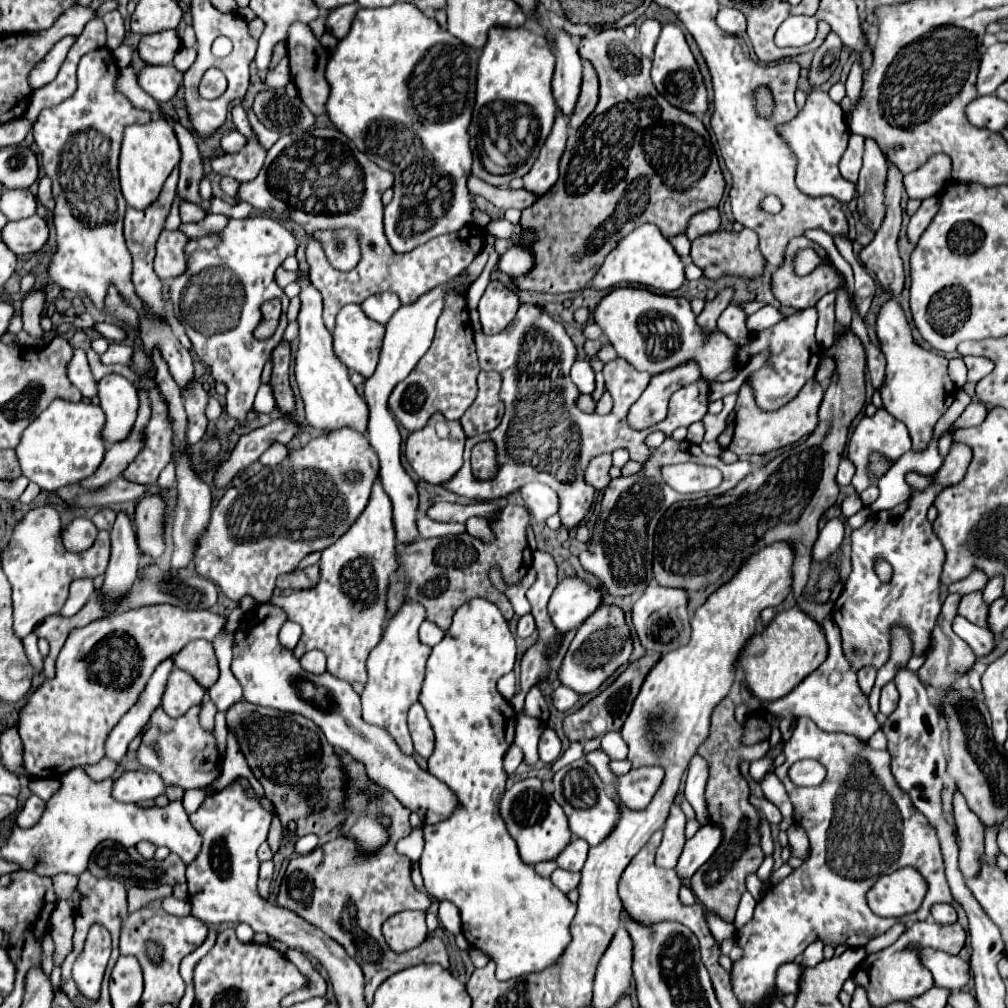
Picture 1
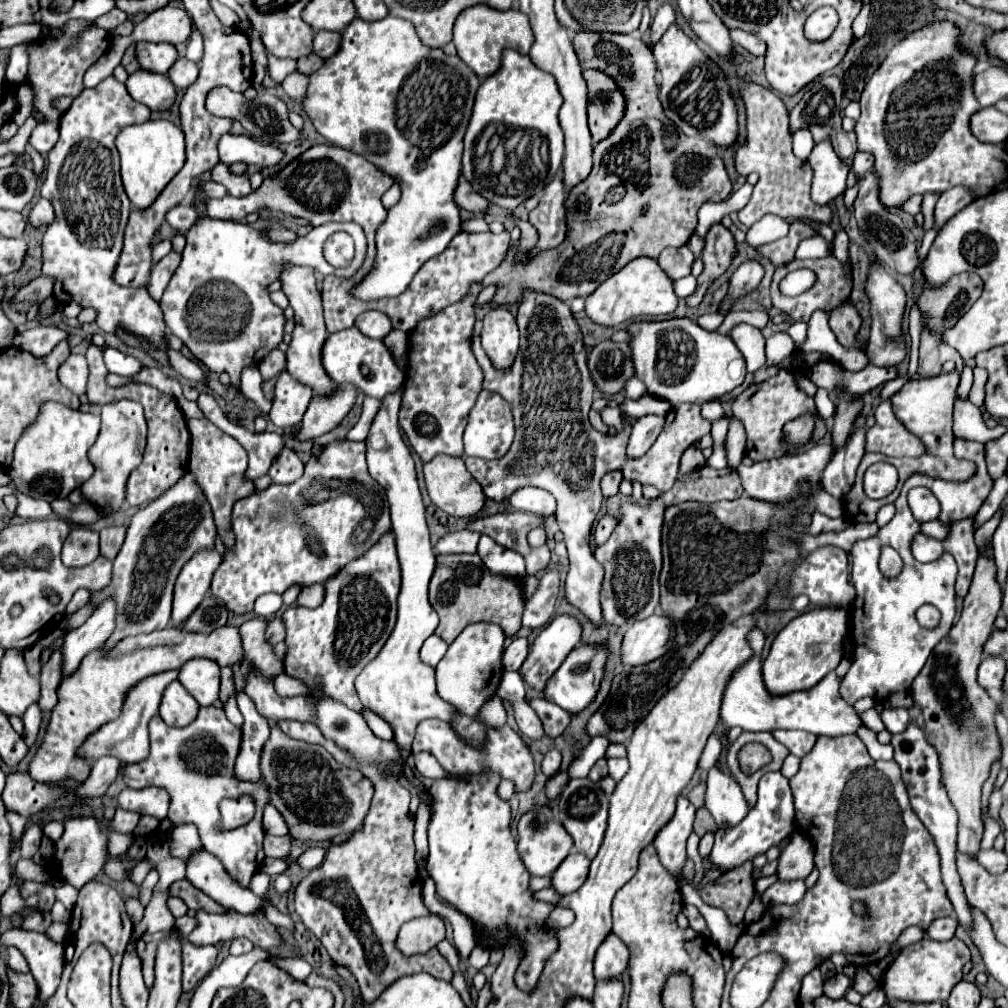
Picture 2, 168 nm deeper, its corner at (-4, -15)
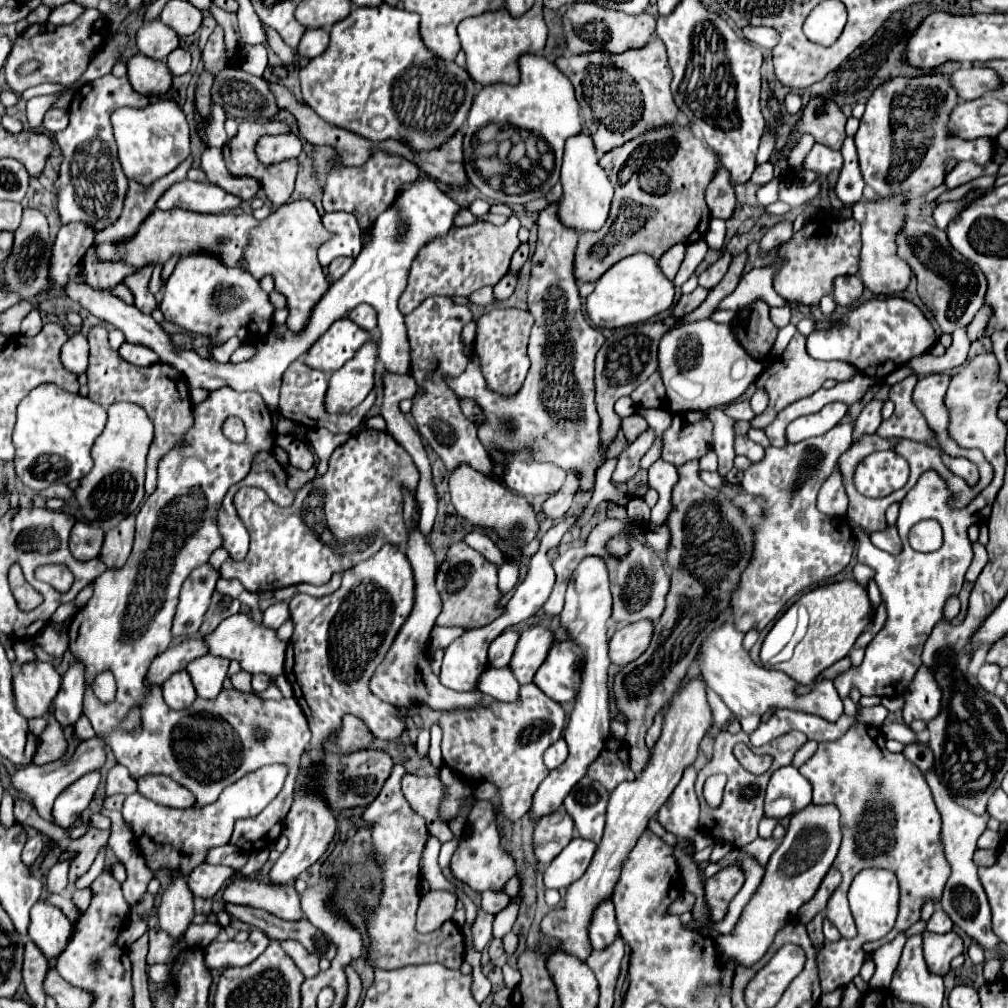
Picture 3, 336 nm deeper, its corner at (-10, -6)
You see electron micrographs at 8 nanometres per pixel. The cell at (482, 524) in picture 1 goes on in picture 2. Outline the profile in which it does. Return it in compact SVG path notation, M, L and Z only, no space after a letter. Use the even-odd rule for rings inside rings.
M481 536L479 546L477 546L477 554L481 556L485 566L493 574L515 576L515 578L525 576L525 560L519 556L519 552L505 550L503 546L499 546L489 536Z

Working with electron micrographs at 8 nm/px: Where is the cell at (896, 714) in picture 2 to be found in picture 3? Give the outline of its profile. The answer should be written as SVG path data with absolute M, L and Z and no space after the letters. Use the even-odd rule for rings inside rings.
M922 664L905 693L903 719L907 725L915 719L931 721L939 715L939 709L941 709L941 687L933 679L933 670Z

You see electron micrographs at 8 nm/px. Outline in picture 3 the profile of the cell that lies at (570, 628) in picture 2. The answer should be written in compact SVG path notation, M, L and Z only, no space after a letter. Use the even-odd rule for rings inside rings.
M529 627L521 633L517 647L513 651L513 659L509 663L509 669L513 671L519 685L531 683L537 669L547 657L549 647L553 645L553 635L549 629L543 627Z

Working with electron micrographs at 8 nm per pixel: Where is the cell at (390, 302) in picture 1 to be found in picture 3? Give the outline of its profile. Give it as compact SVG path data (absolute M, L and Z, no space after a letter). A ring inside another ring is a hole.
M357 305L347 317L365 331L373 331L377 327L377 311L371 305Z

